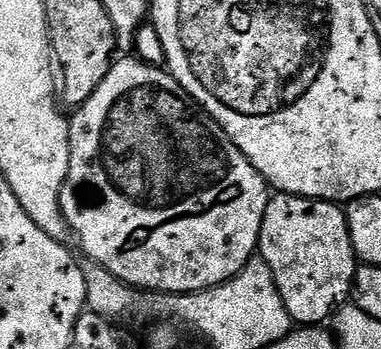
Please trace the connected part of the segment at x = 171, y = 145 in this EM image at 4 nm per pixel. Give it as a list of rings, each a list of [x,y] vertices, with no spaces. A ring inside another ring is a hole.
[[[135,56],[117,57],[106,72],[102,84],[94,88],[90,100],[75,107],[68,123],[70,132],[70,168],[60,193],[60,207],[68,221],[69,231],[80,241],[83,253],[93,258],[102,268],[106,268],[120,282],[137,287],[143,291],[155,290],[162,294],[189,294],[206,288],[214,288],[230,280],[257,253],[262,232],[262,220],[266,216],[270,187],[263,176],[250,164],[250,160],[226,136],[226,132],[216,121],[202,110],[167,69],[151,66]]]

